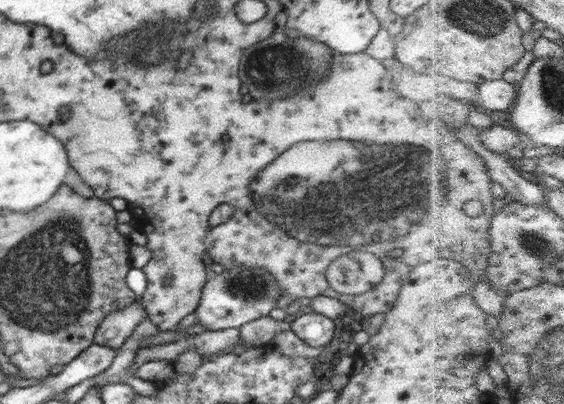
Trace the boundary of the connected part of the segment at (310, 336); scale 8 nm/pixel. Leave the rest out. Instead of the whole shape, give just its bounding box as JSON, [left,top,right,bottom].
[290,311,335,346]

